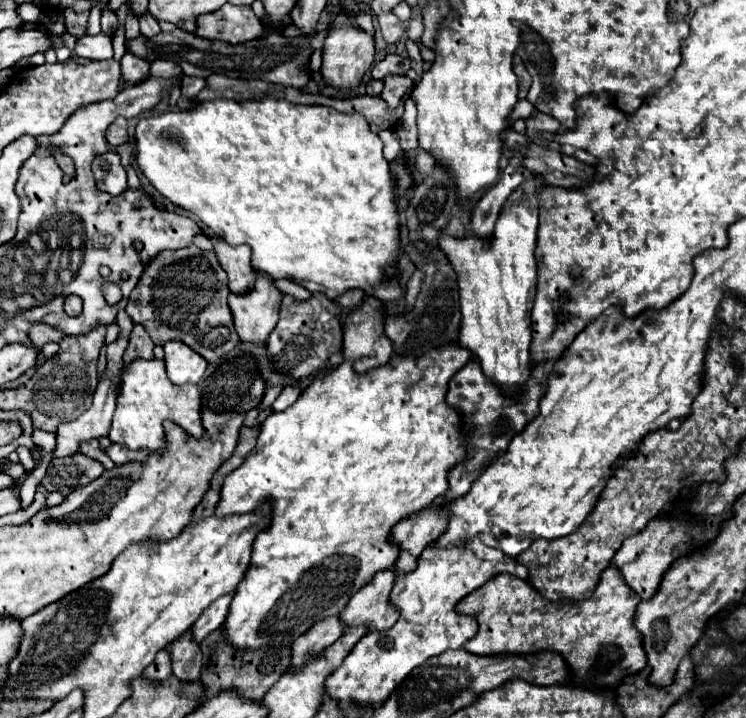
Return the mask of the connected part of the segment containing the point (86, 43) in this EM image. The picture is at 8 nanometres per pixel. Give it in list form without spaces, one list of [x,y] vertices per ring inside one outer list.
[[[98,33],[98,35],[94,35],[94,37],[90,37],[90,35],[80,37],[80,39],[76,41],[74,53],[76,53],[78,57],[90,59],[90,61],[110,59],[110,57],[114,55],[114,51],[112,51],[112,37],[106,35],[106,33]]]

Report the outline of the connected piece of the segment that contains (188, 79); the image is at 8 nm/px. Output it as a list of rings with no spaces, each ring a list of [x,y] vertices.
[[[184,75],[182,77],[182,93],[190,99],[196,99],[196,95],[206,87],[204,77],[194,77],[194,75]]]

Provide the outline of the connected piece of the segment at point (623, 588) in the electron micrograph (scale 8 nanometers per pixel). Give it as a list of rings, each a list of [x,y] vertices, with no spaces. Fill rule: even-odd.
[[[608,567],[594,591],[594,595],[586,601],[548,601],[540,591],[536,591],[528,581],[514,577],[510,573],[500,573],[486,581],[482,587],[466,595],[456,611],[462,615],[470,615],[478,621],[478,633],[472,637],[464,649],[472,651],[474,655],[500,655],[500,653],[538,653],[538,651],[556,651],[562,653],[566,663],[572,669],[572,681],[570,685],[582,685],[586,689],[594,687],[612,687],[618,685],[626,675],[638,673],[648,665],[646,651],[642,647],[642,633],[634,627],[634,615],[636,607],[640,603],[640,597],[628,589],[628,583],[624,583],[618,567]]]

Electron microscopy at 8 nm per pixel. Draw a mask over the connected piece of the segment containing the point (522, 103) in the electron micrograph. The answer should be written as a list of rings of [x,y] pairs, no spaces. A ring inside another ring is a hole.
[[[526,99],[518,100],[507,122],[512,125],[518,119],[527,119],[533,111],[534,106]]]

